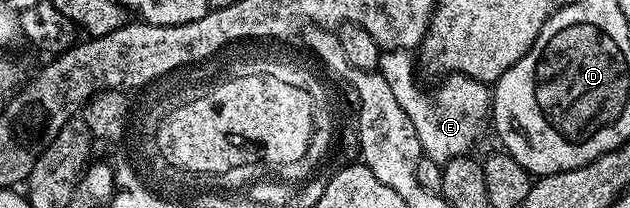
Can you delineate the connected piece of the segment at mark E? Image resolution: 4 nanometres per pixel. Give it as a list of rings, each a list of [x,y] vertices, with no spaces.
[[[383,50],[377,70],[384,81],[388,81],[396,101],[400,101],[400,109],[408,113],[408,121],[412,121],[412,129],[416,129],[416,137],[420,137],[423,156],[445,165],[450,159],[471,154],[475,150],[474,142],[485,133],[486,127],[488,131],[492,119],[491,88],[467,75],[450,73],[445,76],[442,103],[434,103],[433,97],[418,84],[410,58],[412,55],[408,51]]]

